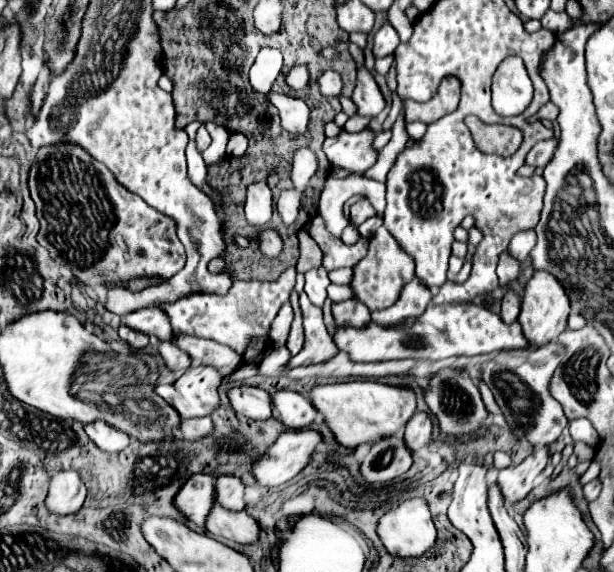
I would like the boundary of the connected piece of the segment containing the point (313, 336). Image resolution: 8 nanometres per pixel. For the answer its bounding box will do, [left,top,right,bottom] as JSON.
[289,292,337,368]

